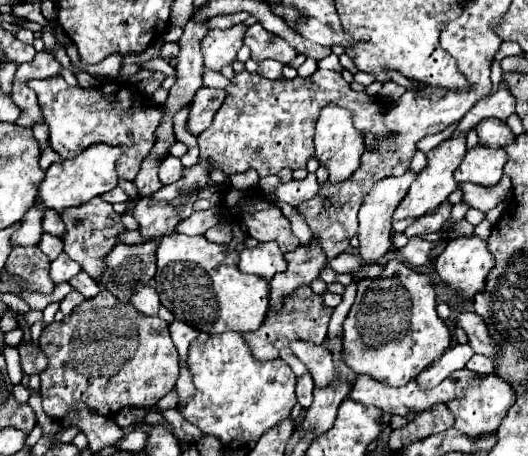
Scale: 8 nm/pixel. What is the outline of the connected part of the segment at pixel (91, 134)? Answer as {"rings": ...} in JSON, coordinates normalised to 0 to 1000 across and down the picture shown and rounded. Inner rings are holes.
{"rings":[[[117,167],[72,175],[72,224],[83,268],[95,281],[95,325],[117,346],[136,346],[170,316],[220,316],[235,329],[223,351],[223,386],[254,395],[269,346],[292,320],[292,285],[307,259],[307,232],[284,232],[280,215],[231,180],[197,180],[178,197],[129,189]]]}

